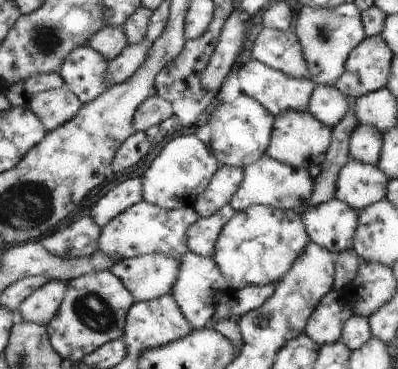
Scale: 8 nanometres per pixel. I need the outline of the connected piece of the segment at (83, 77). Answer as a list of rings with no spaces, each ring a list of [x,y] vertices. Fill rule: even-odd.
[[[79,46],[67,58],[60,74],[70,90],[87,105],[99,100],[110,89],[107,84],[110,66],[111,61],[93,46]]]

